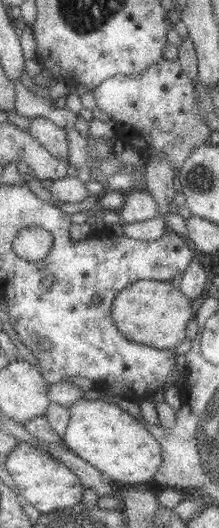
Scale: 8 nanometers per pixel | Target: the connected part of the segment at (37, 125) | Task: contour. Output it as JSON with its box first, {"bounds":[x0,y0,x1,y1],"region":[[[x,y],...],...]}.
{"bounds":[31,117,71,159],"region":[[[34,117],[31,119],[31,134],[33,134],[53,155],[61,159],[71,159],[71,141],[67,130],[59,126],[52,119],[45,117]]]}

